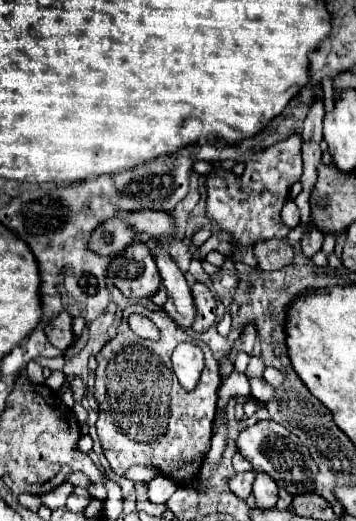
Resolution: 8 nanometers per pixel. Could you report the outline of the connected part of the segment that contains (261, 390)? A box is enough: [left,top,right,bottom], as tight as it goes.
[250,377,274,403]

